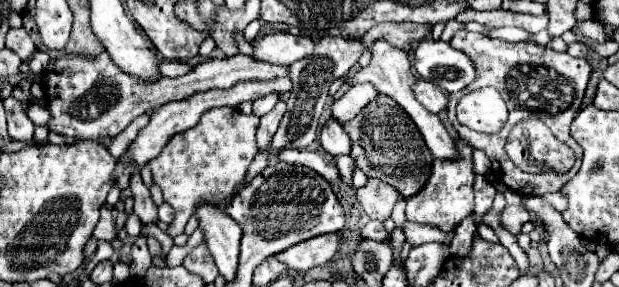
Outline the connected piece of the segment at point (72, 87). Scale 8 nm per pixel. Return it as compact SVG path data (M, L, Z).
M108 52L98 54L94 60L84 56L62 56L52 58L50 68L46 70L46 82L42 82L46 90L48 110L52 120L48 128L56 134L76 136L80 140L96 140L102 136L120 134L136 116L160 108L172 100L184 100L196 92L204 92L208 88L230 88L232 84L244 80L276 80L282 76L290 76L288 66L270 64L264 60L256 60L254 56L238 54L232 58L220 60L204 60L192 66L192 70L180 78L160 78L160 80L140 80L126 72L122 72Z

